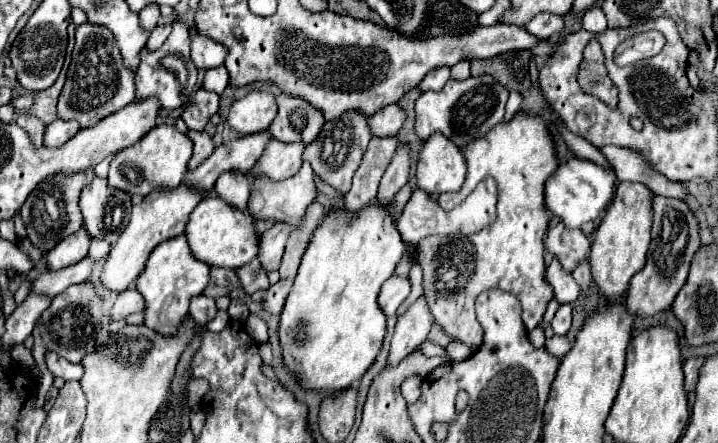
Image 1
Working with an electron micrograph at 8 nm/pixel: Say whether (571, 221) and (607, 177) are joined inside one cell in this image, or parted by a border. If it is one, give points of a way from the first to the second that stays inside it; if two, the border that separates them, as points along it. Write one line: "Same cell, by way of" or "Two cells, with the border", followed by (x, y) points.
Same cell, by way of (597, 203)

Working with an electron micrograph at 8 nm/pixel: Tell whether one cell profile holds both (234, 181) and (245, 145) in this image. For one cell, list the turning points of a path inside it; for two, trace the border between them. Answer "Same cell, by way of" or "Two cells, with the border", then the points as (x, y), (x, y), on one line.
Two cells, with the border (212, 192), (216, 180), (224, 172), (240, 170), (240, 172), (250, 174)

